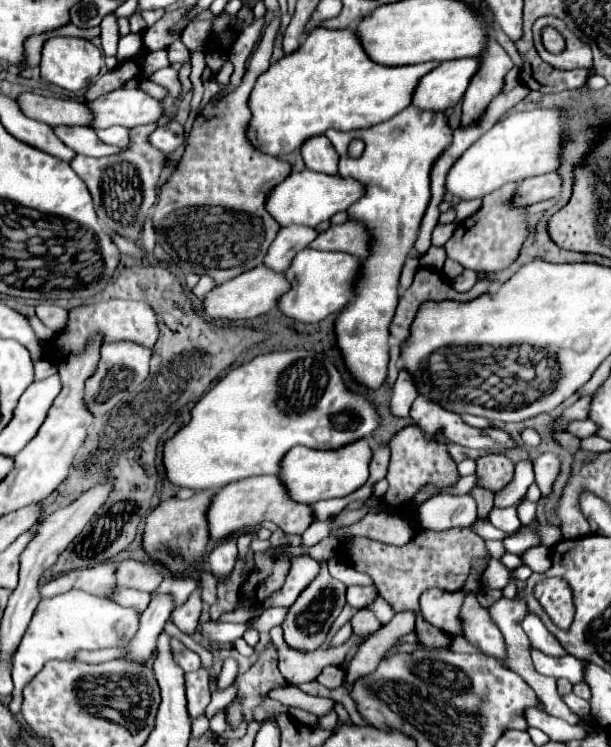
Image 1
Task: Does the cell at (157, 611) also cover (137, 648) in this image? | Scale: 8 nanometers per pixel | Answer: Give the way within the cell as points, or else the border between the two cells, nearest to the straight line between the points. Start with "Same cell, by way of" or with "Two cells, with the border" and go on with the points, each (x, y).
Same cell, by way of (149, 630)

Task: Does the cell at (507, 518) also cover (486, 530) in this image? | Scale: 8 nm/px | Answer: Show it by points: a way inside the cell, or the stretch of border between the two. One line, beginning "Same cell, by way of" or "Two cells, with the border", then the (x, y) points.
Two cells, with the border (489, 521), (496, 528), (498, 528), (498, 530), (503, 530), (504, 532), (518, 532)

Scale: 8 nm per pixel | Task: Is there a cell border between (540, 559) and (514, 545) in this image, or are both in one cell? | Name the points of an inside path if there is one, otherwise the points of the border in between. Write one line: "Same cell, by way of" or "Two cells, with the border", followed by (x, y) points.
Two cells, with the border (521, 555), (524, 552), (526, 552), (528, 548), (533, 548), (534, 546), (541, 545)

